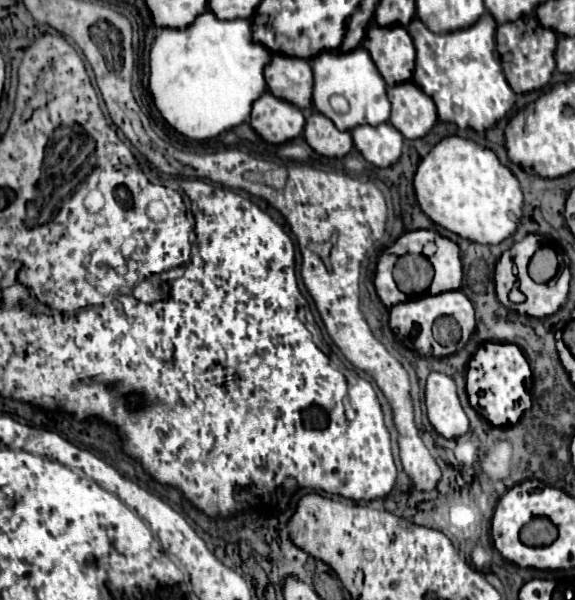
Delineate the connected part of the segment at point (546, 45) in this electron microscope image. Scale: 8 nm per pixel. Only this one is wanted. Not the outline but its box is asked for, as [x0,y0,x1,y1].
[496,17,556,93]

